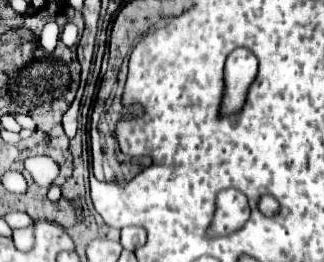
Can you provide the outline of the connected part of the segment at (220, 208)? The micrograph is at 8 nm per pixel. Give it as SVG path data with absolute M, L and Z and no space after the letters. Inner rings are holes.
M225 189L217 195L217 209L207 229L207 237L225 237L239 231L249 219L247 197L237 189Z

